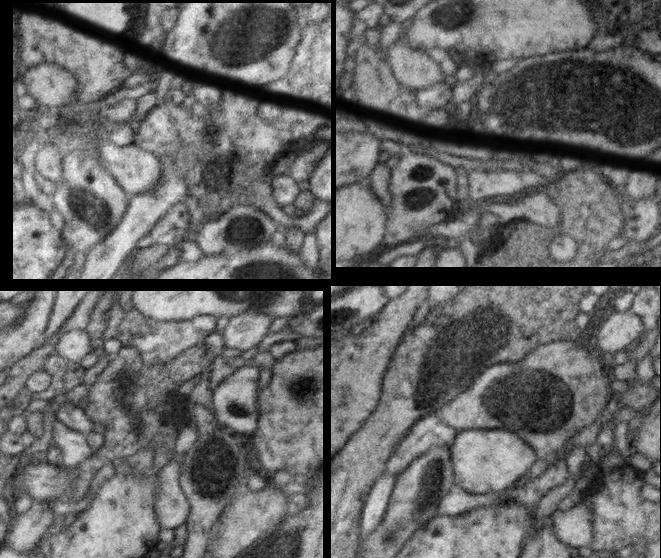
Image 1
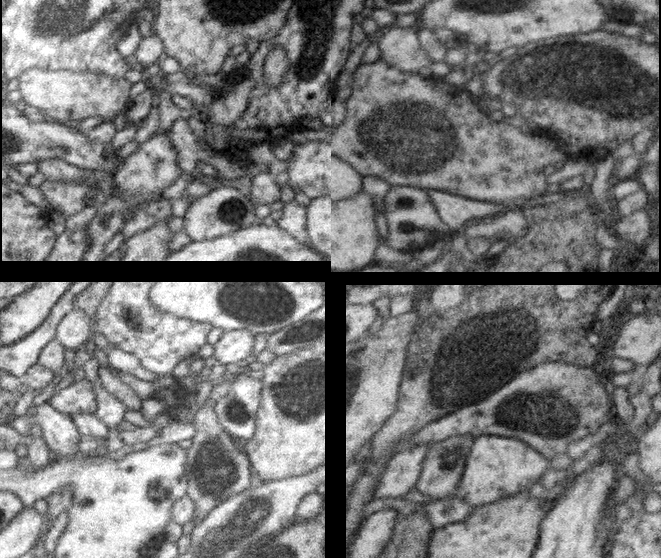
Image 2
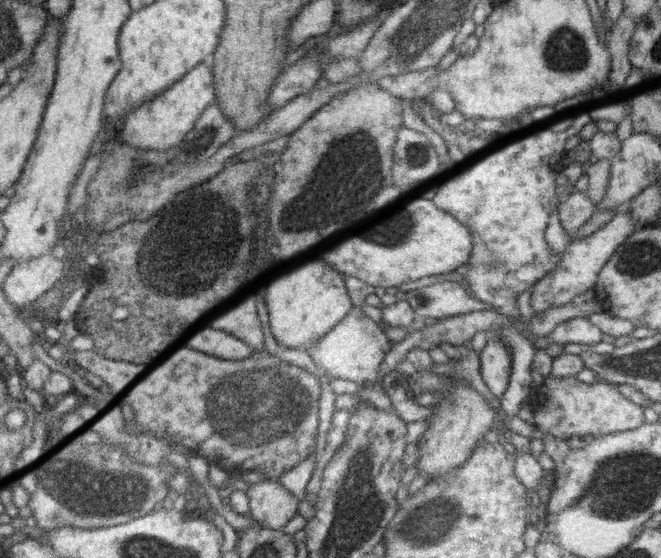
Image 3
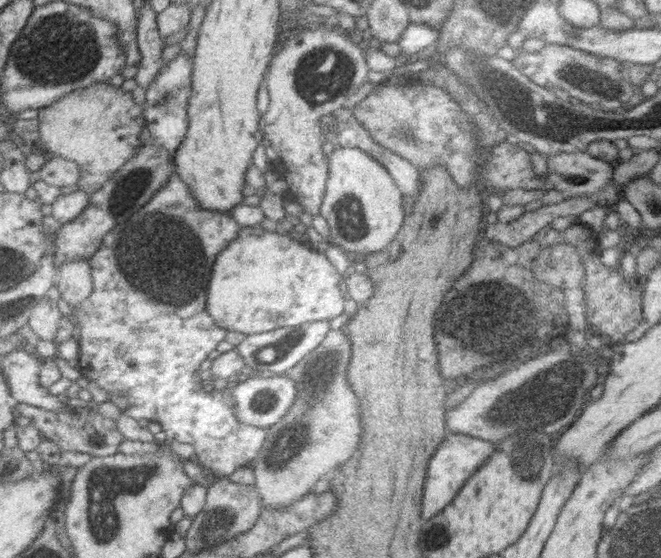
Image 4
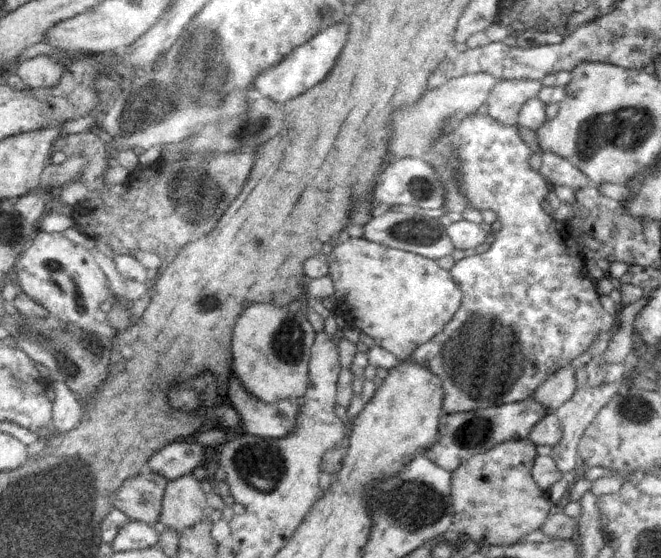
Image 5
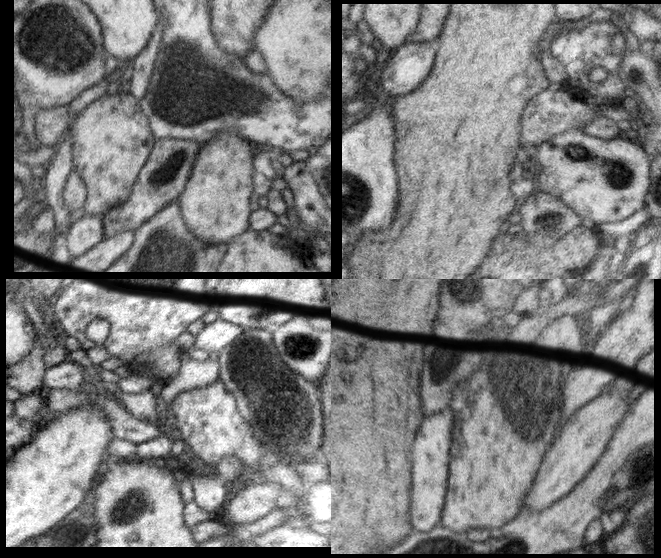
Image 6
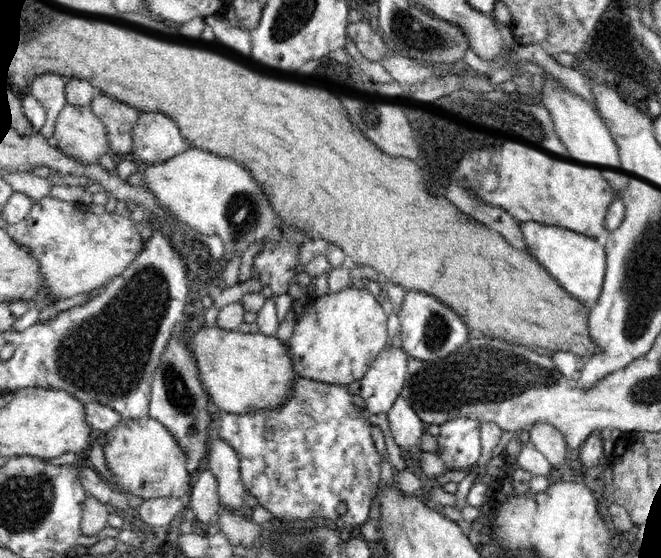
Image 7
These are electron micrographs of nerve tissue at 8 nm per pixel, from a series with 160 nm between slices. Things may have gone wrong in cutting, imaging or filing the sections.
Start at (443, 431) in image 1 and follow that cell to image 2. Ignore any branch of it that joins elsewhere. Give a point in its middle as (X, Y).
(399, 477)

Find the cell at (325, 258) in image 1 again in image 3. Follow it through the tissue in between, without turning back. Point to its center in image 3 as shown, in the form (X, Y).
(303, 296)

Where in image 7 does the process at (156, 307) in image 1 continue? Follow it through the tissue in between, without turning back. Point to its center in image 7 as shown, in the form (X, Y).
(346, 331)

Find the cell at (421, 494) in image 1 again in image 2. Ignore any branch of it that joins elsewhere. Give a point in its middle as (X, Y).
(444, 463)

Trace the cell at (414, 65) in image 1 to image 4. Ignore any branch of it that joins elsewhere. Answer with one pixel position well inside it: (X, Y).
(389, 18)

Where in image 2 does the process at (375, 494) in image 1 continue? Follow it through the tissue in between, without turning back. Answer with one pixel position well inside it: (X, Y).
(370, 541)

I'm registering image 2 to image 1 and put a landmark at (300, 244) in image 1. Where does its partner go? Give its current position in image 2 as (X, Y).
(285, 240)

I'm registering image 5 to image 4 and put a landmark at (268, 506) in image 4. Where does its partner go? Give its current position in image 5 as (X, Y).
(466, 84)

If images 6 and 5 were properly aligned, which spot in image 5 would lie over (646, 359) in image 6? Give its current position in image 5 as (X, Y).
(46, 90)

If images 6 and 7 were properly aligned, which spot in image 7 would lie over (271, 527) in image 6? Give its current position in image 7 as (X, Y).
(568, 415)

